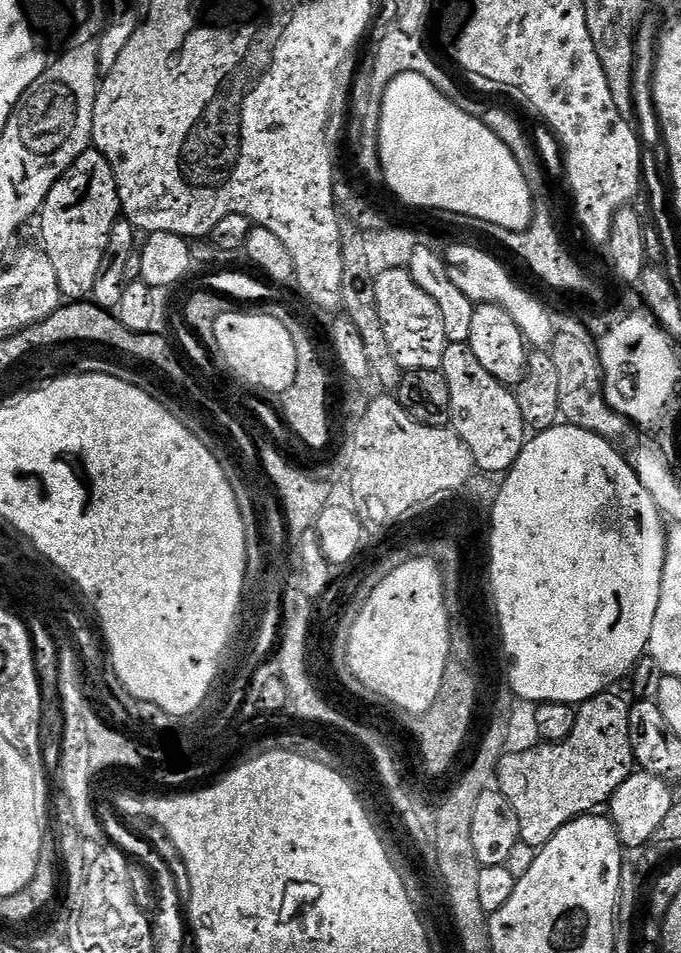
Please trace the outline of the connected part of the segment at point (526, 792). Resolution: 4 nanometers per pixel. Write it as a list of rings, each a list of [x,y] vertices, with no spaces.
[[[615,691],[599,692],[592,700],[585,700],[576,708],[576,729],[570,738],[557,744],[537,743],[537,748],[528,748],[525,752],[509,751],[500,759],[496,768],[495,787],[514,806],[514,814],[518,814],[520,839],[525,844],[542,849],[562,826],[579,816],[587,816],[611,801],[612,795],[632,777],[637,767],[634,750],[630,746],[630,704],[622,697],[615,696]]]

